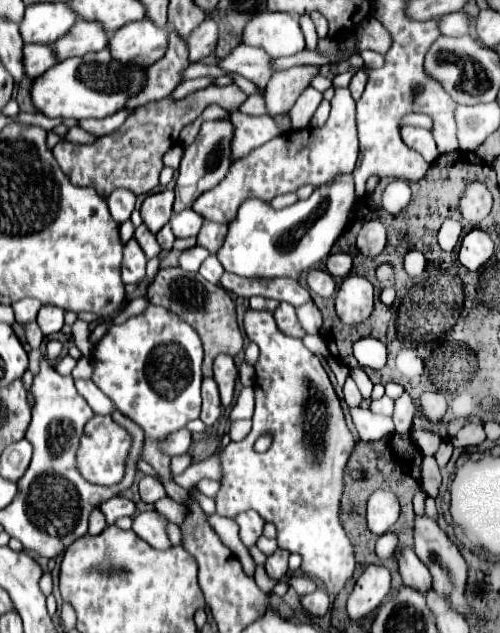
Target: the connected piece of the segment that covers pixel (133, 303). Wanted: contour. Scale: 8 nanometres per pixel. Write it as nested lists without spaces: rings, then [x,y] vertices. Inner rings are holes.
[[[145,297],[131,299],[131,301],[127,303],[127,307],[123,307],[123,309],[121,309],[121,313],[119,313],[119,315],[113,319],[113,323],[115,323],[115,325],[119,325],[119,323],[125,323],[129,317],[135,317],[135,315],[145,313],[147,305],[149,305],[149,301],[147,301]]]

